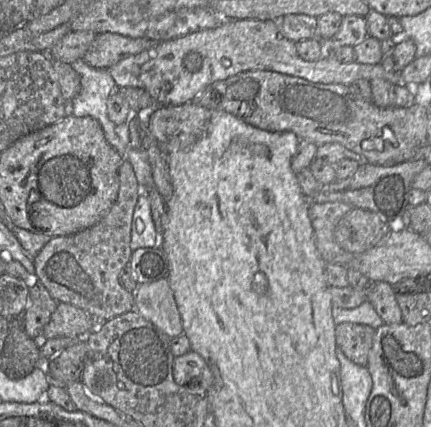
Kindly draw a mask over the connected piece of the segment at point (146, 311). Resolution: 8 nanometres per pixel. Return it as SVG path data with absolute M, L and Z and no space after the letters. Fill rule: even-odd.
M168 278L138 285L134 310L170 338L183 334L181 315Z

